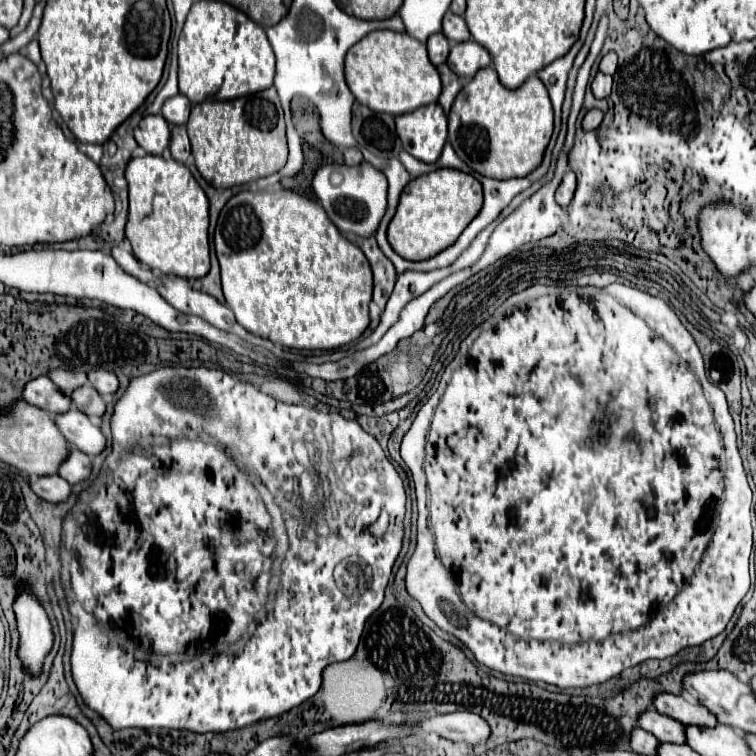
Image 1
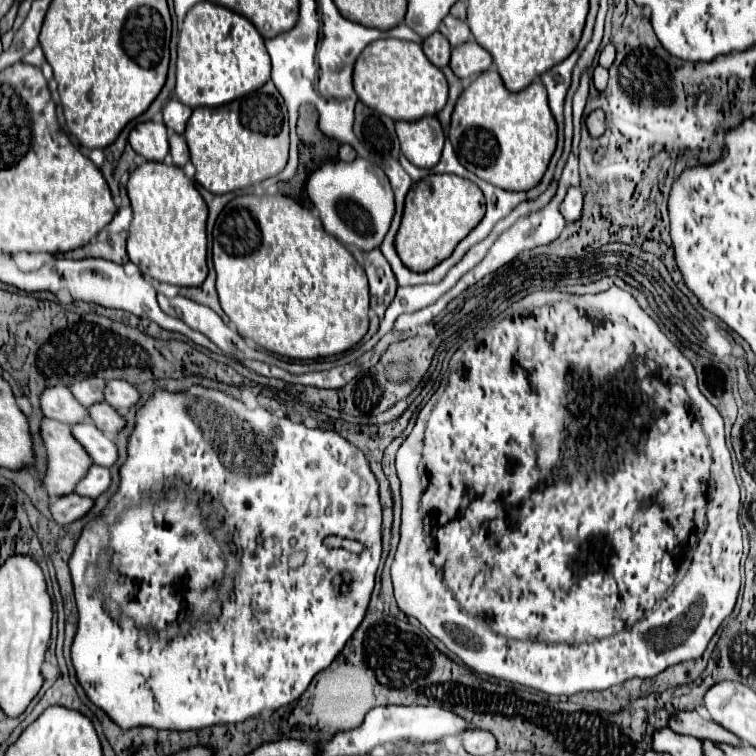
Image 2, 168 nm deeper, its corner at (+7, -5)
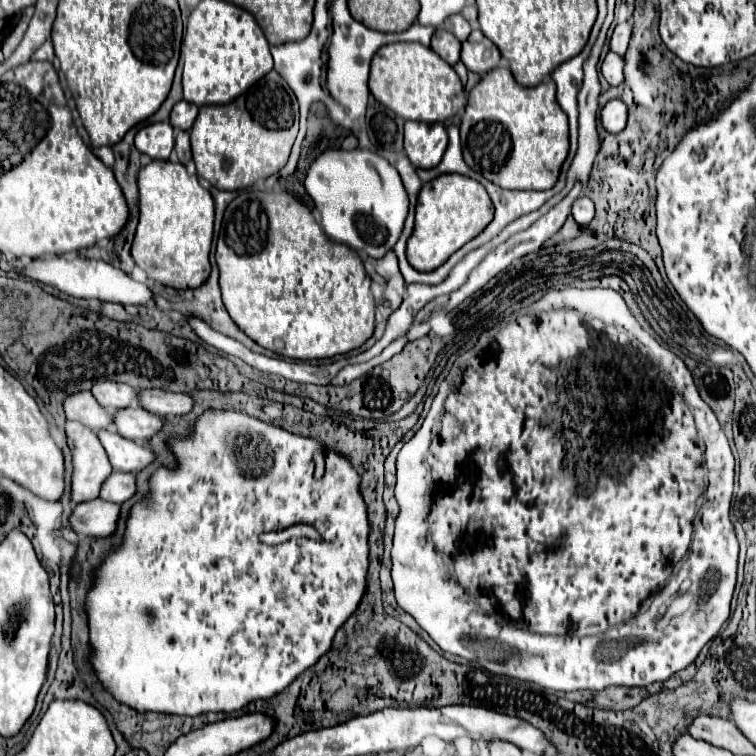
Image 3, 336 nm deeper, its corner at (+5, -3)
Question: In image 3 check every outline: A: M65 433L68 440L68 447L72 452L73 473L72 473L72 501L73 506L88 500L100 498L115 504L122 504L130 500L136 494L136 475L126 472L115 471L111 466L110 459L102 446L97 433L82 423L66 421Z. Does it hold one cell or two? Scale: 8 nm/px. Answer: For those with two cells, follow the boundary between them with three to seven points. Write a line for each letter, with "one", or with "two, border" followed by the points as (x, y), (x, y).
A: two, border (114, 470), (101, 485), (99, 497)

